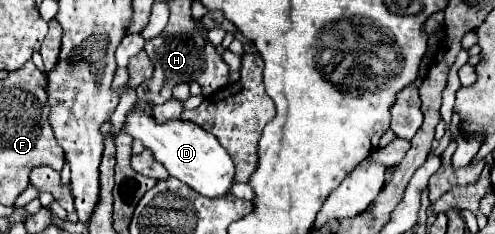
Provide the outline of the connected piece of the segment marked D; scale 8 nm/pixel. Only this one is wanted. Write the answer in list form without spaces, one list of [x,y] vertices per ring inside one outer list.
[[[132,113],[126,117],[124,129],[148,147],[154,157],[168,169],[170,177],[180,179],[196,193],[204,197],[224,197],[230,193],[234,185],[234,161],[226,153],[226,149],[218,143],[218,139],[190,121],[168,121],[158,123],[150,113]]]

